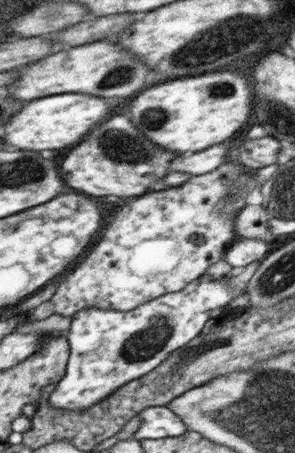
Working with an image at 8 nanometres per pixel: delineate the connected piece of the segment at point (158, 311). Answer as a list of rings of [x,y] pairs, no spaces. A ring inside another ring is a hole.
[[[211,276],[200,277],[182,290],[161,295],[150,302],[142,303],[130,311],[116,311],[111,308],[88,307],[71,317],[68,330],[68,343],[71,344],[71,357],[66,364],[66,374],[52,391],[49,404],[64,411],[88,410],[96,406],[108,395],[126,383],[142,378],[154,371],[160,362],[172,352],[179,352],[188,342],[202,333],[210,317],[210,311],[219,310],[231,301],[236,291],[228,286],[229,278],[214,279]]]

